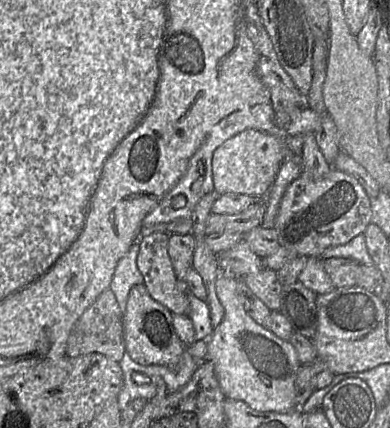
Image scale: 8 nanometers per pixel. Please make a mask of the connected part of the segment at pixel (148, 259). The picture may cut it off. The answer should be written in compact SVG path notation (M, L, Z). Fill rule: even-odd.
M153 232L141 236L137 241L137 267L144 286L156 302L172 314L189 316L188 293L183 293L178 288L178 279L168 254L170 235L172 234Z

